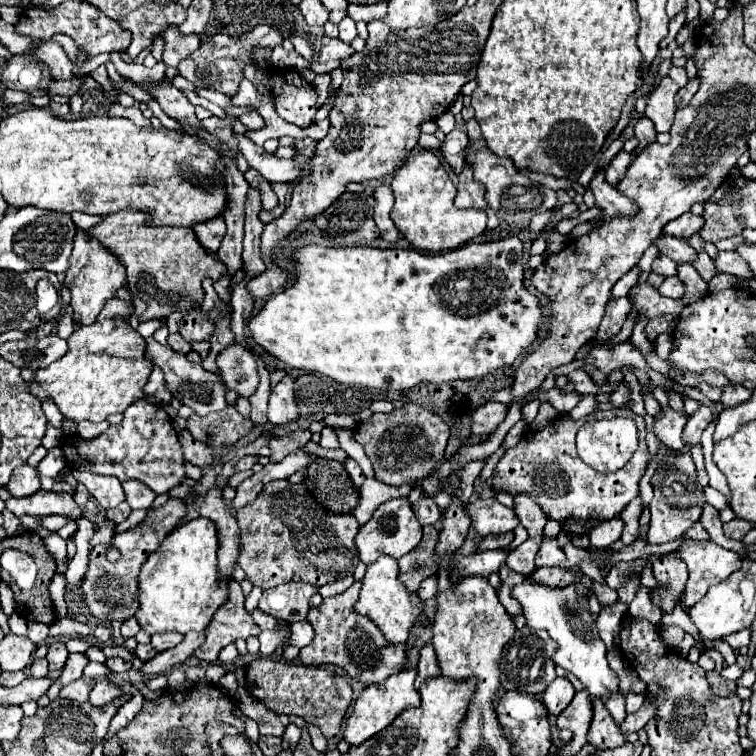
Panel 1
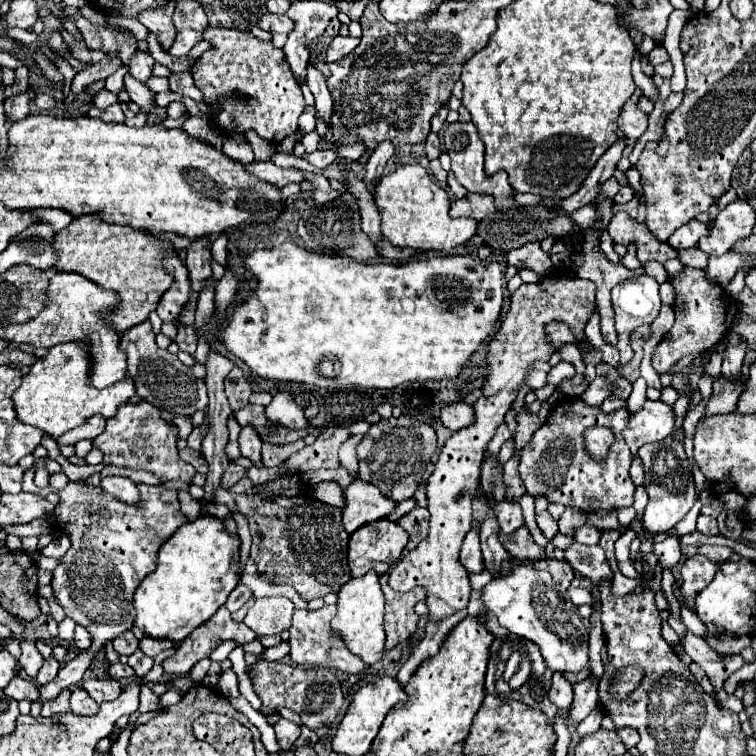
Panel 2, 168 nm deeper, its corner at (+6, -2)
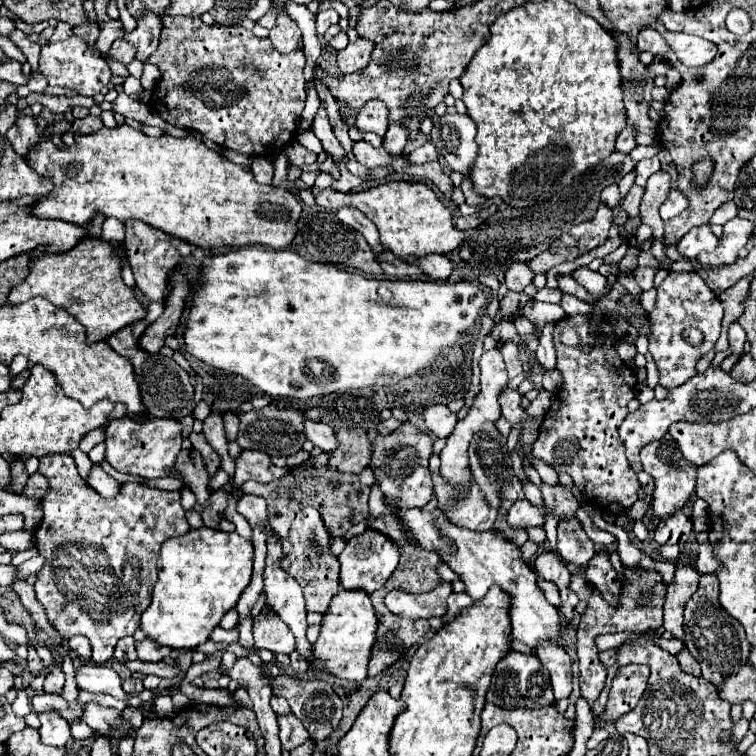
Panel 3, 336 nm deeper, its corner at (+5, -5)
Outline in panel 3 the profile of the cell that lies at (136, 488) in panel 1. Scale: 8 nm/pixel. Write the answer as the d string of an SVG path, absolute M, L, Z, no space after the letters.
M94 465L92 471L90 471L90 481L88 481L90 487L94 487L102 497L116 497L118 491L120 491L120 483L110 477L108 473L104 473L100 469L100 465Z

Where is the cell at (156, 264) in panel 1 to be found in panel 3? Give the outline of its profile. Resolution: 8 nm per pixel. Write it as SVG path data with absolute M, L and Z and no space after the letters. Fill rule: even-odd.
M84 237L74 249L66 253L48 253L42 247L32 253L32 271L30 275L18 283L10 293L10 303L22 303L30 297L42 295L52 303L66 307L84 327L88 333L88 343L104 341L112 333L120 331L122 327L136 323L146 317L148 309L136 299L134 289L126 287L122 279L122 263L128 261L128 251L124 245L118 249L102 241L98 237ZM80 301L80 303L68 303Z

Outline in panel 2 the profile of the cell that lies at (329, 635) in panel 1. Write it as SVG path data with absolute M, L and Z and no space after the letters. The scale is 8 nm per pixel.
M323 606L317 612L309 612L309 610L295 610L293 612L293 624L289 628L289 646L291 646L291 660L299 666L323 666L323 668L335 668L341 672L349 672L349 674L359 674L363 672L367 666L363 664L363 660L359 660L357 656L353 656L341 638L331 634L331 618L335 616L335 606Z

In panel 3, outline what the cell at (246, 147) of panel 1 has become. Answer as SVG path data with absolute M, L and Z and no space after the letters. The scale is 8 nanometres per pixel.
M346 205L346 207L340 207L340 209L336 211L336 215L338 215L338 219L340 219L342 223L346 223L348 227L360 231L360 233L368 239L368 243L370 243L374 255L380 253L380 241L378 241L376 225L374 225L362 211L358 211L356 207L348 207L348 205Z

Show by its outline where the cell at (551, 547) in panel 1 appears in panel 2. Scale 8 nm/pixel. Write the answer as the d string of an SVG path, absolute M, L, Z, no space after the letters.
M525 526L517 528L511 536L499 534L499 540L505 546L505 550L515 558L533 558L535 560L535 558L545 556L545 548L535 544L535 540L531 538L531 534Z

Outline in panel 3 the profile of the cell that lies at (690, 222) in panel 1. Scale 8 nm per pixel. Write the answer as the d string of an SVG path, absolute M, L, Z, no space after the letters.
M708 225L702 227L694 227L694 231L688 231L682 237L682 243L678 243L678 251L684 257L696 257L700 251L714 251L714 247L718 245L716 235L710 231Z

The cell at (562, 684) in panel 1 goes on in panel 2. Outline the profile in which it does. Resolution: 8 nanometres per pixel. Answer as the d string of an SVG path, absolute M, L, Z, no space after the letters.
M561 672L553 674L553 684L551 684L551 690L549 690L549 698L561 710L569 710L571 704L573 704L573 688L571 688L569 680L563 678Z

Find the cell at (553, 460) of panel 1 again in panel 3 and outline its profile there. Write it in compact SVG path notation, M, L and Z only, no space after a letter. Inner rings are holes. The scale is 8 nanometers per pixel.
M574 315L558 321L554 327L554 347L558 357L556 369L560 369L564 381L560 393L552 401L542 421L540 435L532 447L532 459L550 463L556 473L568 473L576 487L586 495L589 493L586 489L591 483L591 495L588 497L602 510L618 514L638 499L640 487L636 473L628 465L622 441L618 439L618 427L628 415L626 405L630 399L634 399L636 377L632 375L632 369L626 367L614 353L612 343L616 339L612 329L602 321L598 337L590 339L586 329L588 321L590 315ZM566 325L582 327L576 329L580 335L580 343L576 347L560 343L560 335ZM586 343L594 345L590 353L582 351Z

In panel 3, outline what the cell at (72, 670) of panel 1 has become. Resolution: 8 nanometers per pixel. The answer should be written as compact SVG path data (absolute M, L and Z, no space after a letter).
M46 711L40 713L40 739L42 743L54 745L54 747L64 747L68 743L70 735L70 725L66 719L62 719L62 715L58 715L56 711Z

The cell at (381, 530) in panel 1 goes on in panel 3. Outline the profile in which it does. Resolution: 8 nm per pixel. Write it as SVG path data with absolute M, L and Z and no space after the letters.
M366 529L362 535L356 535L348 541L346 549L338 555L338 559L340 559L340 585L348 591L362 589L366 593L372 593L380 589L396 569L400 559L400 547L384 533L376 529Z

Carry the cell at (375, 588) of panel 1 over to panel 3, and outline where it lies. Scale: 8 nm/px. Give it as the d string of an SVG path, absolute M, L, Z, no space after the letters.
M340 589L340 593L332 599L324 619L322 619L322 631L314 647L314 659L318 663L318 669L332 673L334 677L348 679L348 681L362 681L368 677L368 663L376 639L378 629L378 617L372 607L370 595L366 591L346 591Z

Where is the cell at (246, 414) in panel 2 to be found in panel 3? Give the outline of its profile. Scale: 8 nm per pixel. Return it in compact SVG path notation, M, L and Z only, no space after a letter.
M264 407L260 411L252 409L248 413L238 413L240 429L238 429L238 443L242 449L256 449L266 455L294 455L302 449L306 437L302 435L302 413L298 409L280 409L280 407Z

